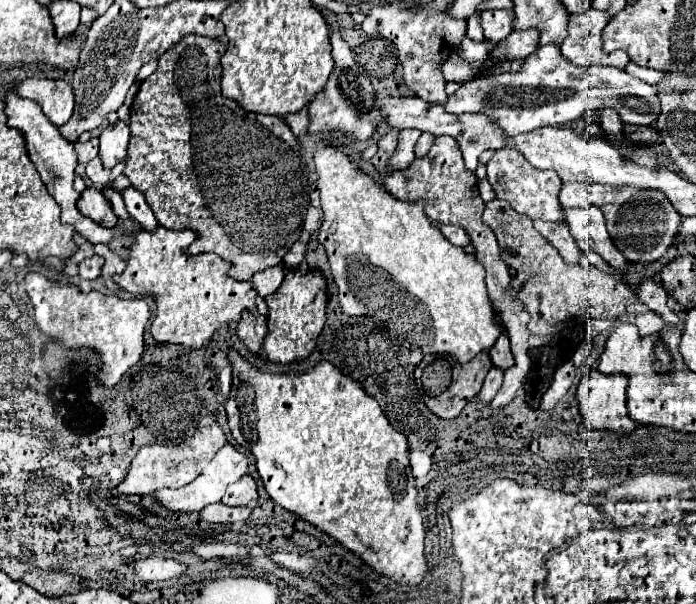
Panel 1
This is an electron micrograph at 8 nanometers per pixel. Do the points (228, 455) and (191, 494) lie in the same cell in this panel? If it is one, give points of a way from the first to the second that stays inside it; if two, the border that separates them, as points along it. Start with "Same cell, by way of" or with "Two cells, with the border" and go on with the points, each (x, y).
Same cell, by way of (216, 481)

